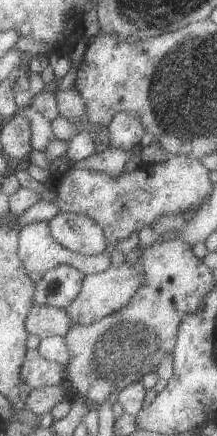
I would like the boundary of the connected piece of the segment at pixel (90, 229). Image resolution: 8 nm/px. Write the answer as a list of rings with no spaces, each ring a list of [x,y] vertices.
[[[63,211],[48,223],[53,238],[73,252],[100,255],[109,248],[103,227],[88,216]]]

